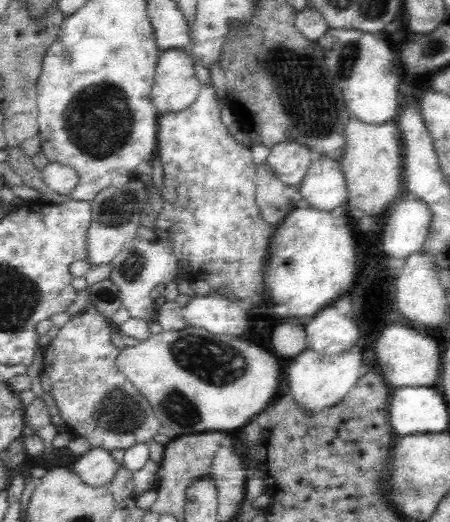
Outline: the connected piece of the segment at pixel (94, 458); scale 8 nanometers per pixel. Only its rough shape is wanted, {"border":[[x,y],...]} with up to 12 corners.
{"border":[[92,447],[71,469],[91,487],[109,485],[118,466],[111,452]]}

